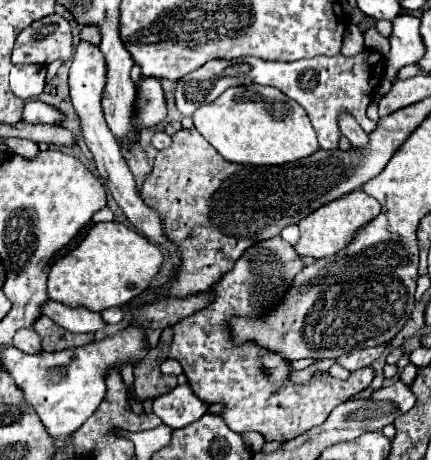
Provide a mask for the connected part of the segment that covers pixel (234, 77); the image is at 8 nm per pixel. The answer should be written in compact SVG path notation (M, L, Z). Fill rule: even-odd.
M363 50L357 56L315 56L315 58L303 58L297 62L265 62L261 58L239 58L239 60L211 60L203 68L191 72L189 76L183 76L177 82L177 108L183 116L193 116L193 112L207 102L213 102L221 92L225 92L229 86L245 86L245 84L265 84L275 86L283 94L287 94L291 100L299 102L307 116L313 122L313 128L319 138L321 150L337 150L339 148L339 116L343 112L351 114L353 118L359 118L363 112L363 124L359 124L367 134L375 130L375 122L367 118L367 102L371 102L371 94L377 88L379 80L383 76L383 54L373 50Z

